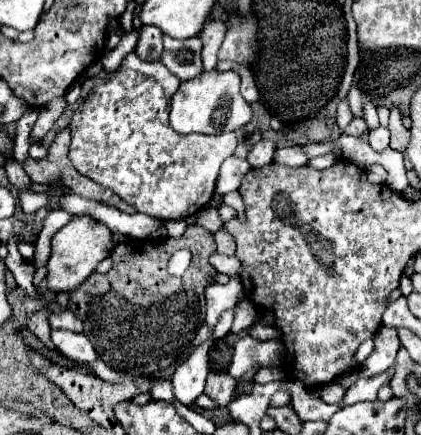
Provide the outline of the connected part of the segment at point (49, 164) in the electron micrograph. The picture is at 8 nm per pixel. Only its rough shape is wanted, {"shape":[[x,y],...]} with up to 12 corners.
{"shape":[[69,128],[40,161],[23,168],[41,184],[65,182],[75,194],[93,198],[121,212],[137,210],[113,190],[81,176],[69,160]]}

